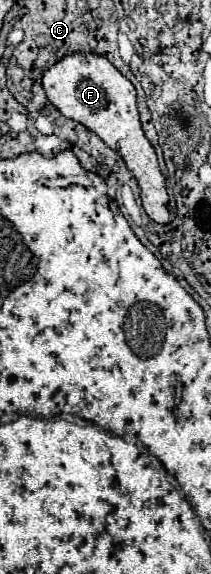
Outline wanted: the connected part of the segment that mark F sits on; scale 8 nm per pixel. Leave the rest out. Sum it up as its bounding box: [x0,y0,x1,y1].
[43,52,173,224]

